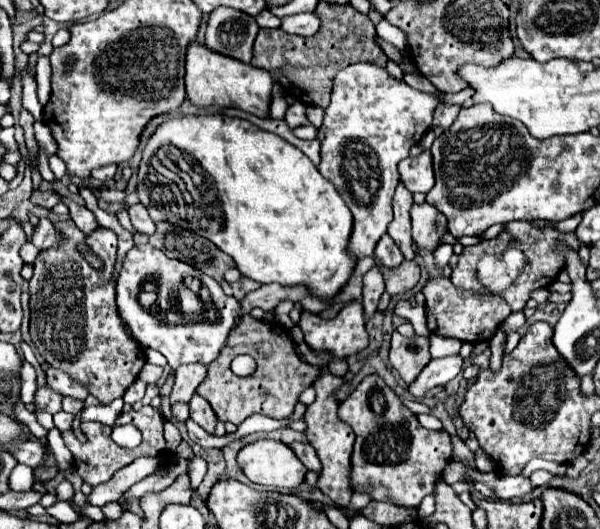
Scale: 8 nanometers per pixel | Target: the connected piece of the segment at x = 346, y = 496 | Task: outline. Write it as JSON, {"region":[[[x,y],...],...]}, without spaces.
{"region":[[[324,365],[322,373],[320,373],[320,379],[316,379],[316,383],[314,383],[316,401],[308,407],[308,411],[304,415],[304,421],[308,425],[304,435],[306,435],[308,443],[316,449],[316,455],[318,455],[318,459],[322,463],[318,489],[322,493],[326,493],[332,499],[332,503],[336,503],[340,507],[346,507],[346,503],[350,503],[350,493],[352,493],[350,483],[348,483],[348,463],[350,463],[350,453],[352,453],[352,443],[354,443],[354,431],[336,413],[338,403],[336,403],[336,399],[332,395],[340,385],[342,385],[342,377],[332,375],[328,371],[328,367]]]}

